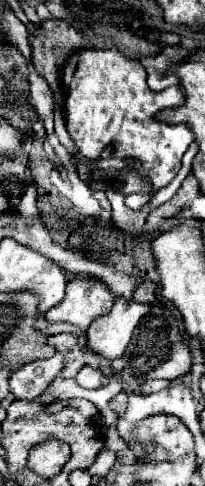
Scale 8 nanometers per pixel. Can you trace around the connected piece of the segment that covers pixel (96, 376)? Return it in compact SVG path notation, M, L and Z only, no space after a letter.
M85 365L85 367L77 373L75 379L81 381L81 385L85 385L87 389L93 389L93 387L99 387L105 377L107 377L107 375L105 375L99 367L89 367L89 365Z

